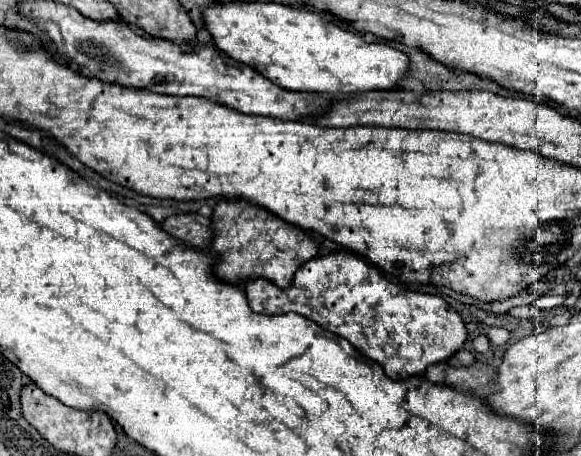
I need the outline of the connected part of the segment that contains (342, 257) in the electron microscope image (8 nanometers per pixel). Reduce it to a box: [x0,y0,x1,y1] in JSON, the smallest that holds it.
[246,253,468,379]

